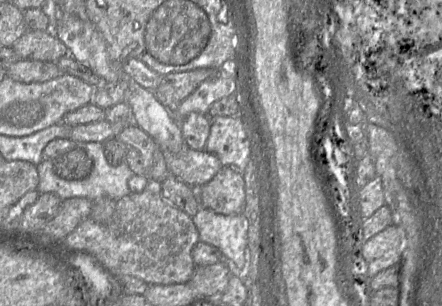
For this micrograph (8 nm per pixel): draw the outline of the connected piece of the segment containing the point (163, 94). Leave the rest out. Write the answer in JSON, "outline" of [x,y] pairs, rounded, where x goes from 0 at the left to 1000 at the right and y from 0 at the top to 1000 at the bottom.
{"outline":[[[439,225],[394,235],[367,252],[348,297],[360,333],[387,369],[396,369],[405,343],[459,265],[491,248],[493,225]]]}

